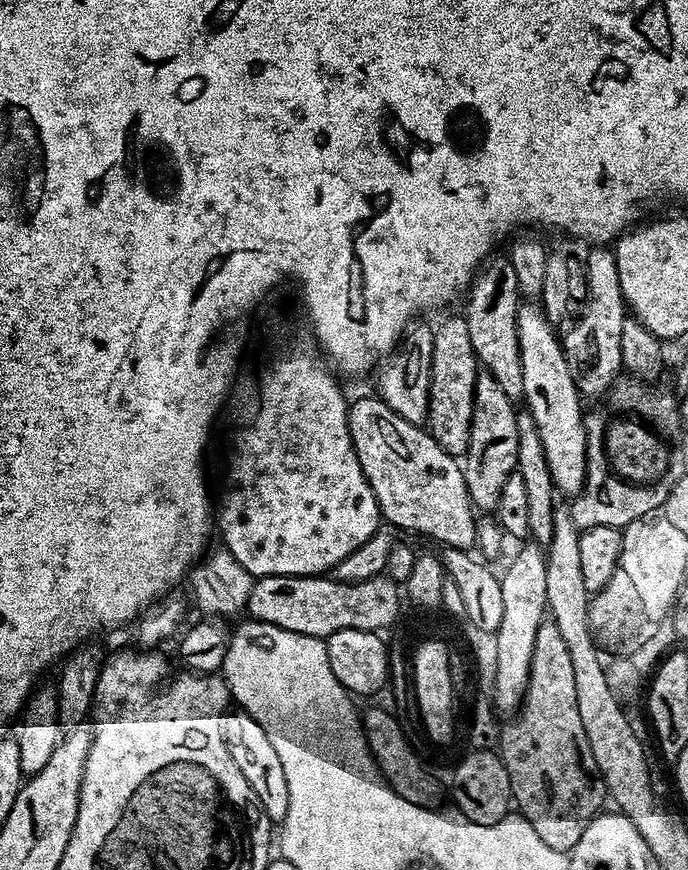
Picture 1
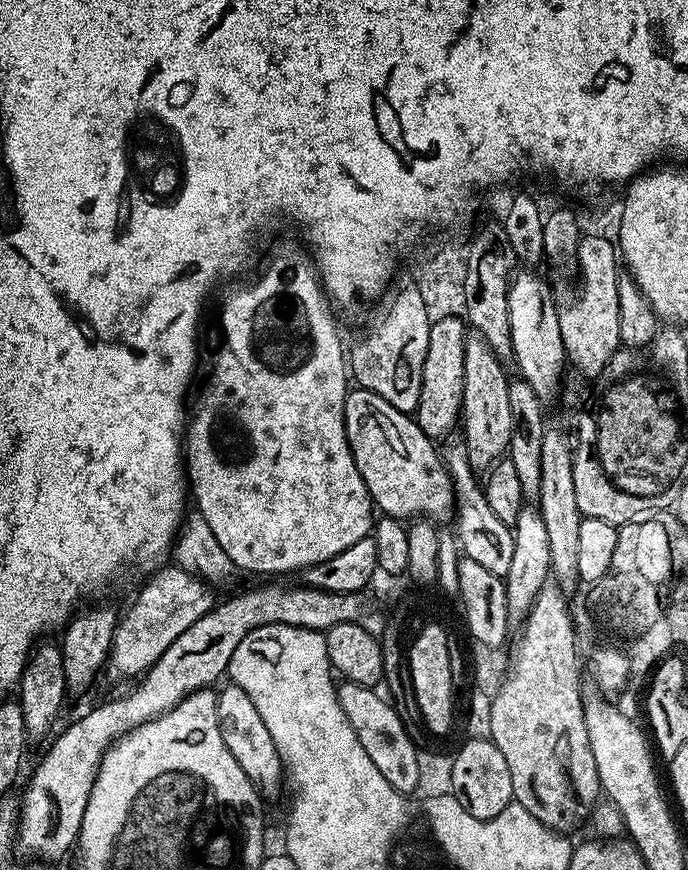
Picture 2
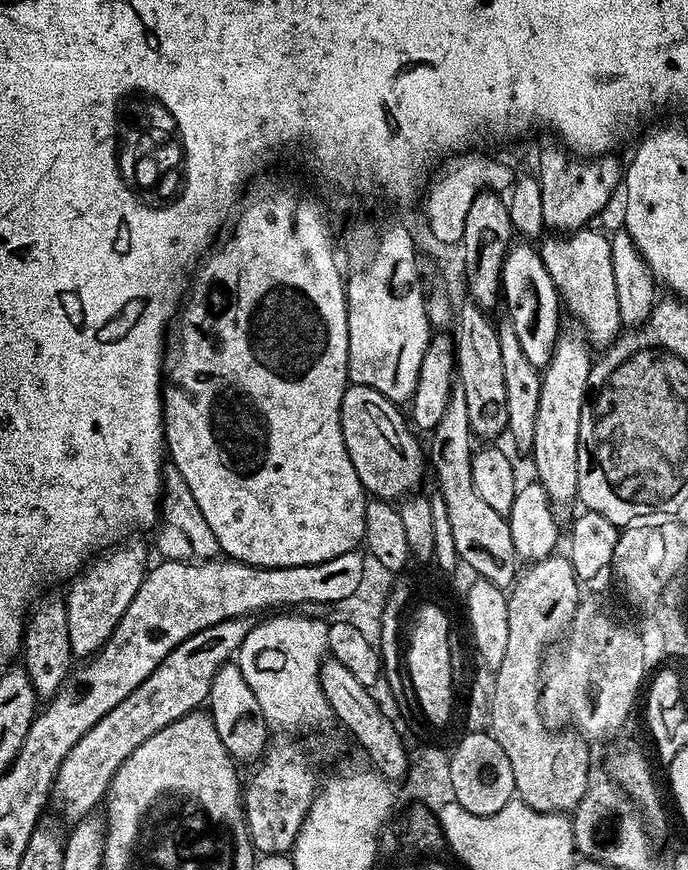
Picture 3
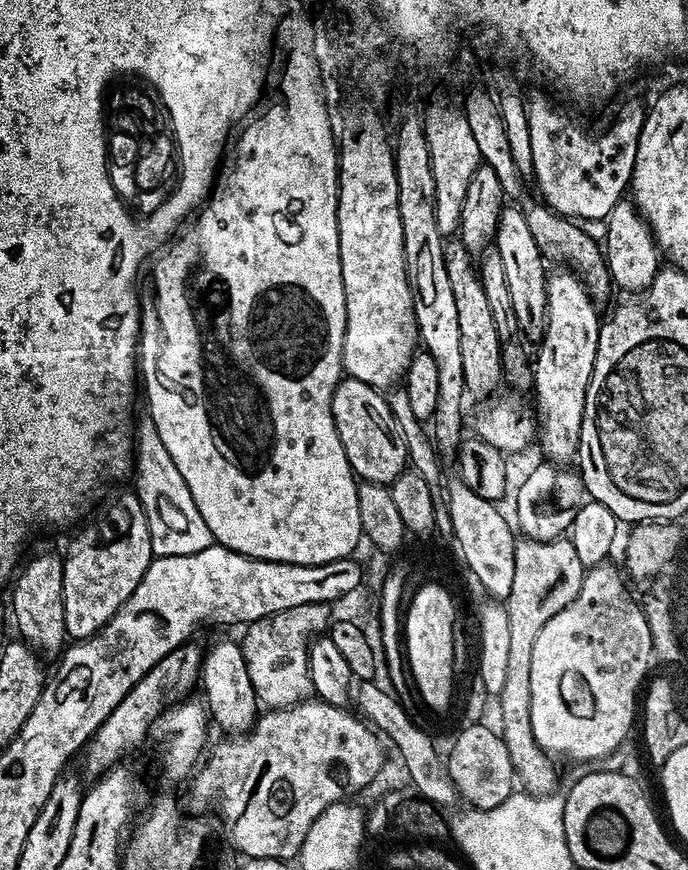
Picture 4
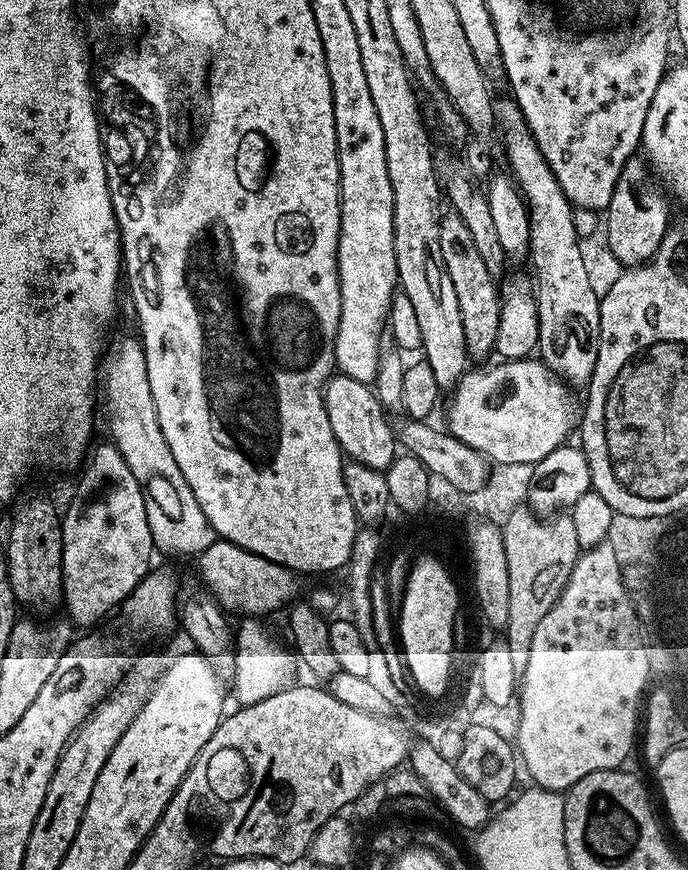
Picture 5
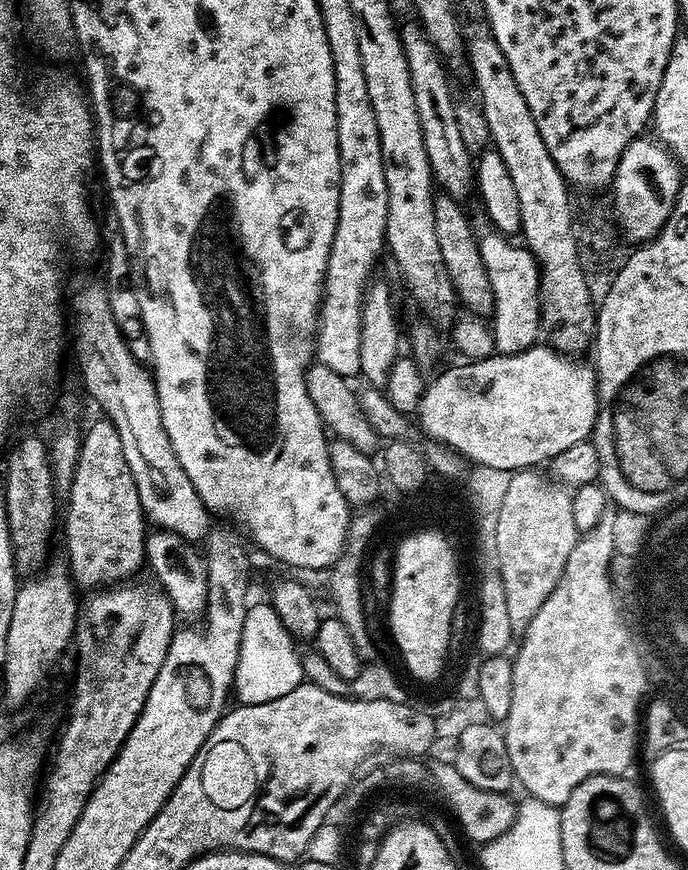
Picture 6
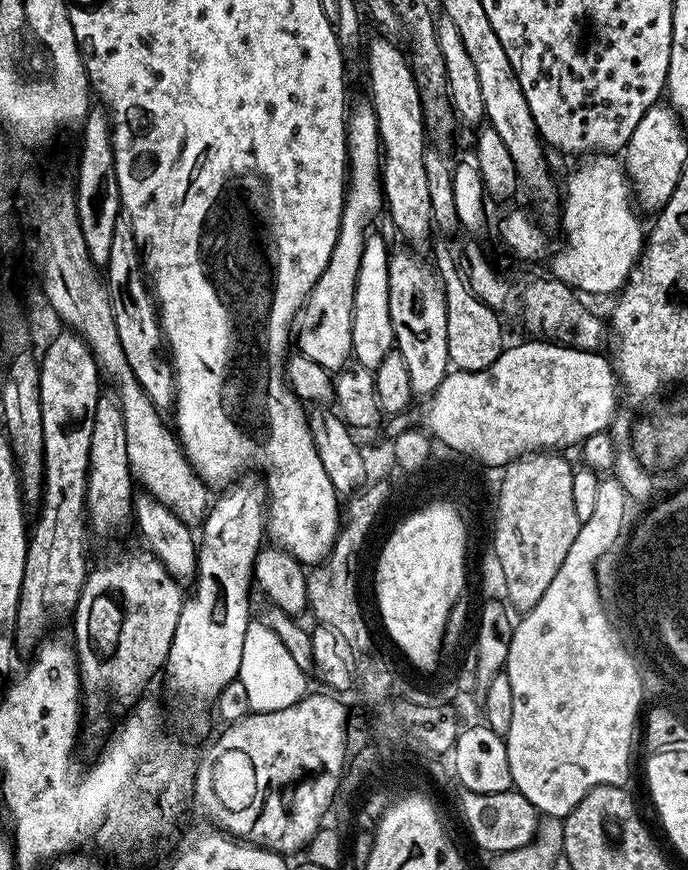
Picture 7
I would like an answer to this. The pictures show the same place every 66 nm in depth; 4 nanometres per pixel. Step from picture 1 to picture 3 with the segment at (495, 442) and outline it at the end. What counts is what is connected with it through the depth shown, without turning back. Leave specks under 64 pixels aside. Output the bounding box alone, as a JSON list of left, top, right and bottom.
[454,302,508,442]

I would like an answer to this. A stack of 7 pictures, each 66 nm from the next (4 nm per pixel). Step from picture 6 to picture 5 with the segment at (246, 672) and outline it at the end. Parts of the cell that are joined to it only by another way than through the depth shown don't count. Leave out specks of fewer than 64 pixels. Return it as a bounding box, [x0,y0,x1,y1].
[230,618,298,706]

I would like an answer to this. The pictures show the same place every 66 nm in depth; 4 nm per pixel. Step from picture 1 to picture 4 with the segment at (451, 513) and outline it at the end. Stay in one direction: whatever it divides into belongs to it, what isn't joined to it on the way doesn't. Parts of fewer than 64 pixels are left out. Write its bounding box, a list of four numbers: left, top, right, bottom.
[331,377,408,485]

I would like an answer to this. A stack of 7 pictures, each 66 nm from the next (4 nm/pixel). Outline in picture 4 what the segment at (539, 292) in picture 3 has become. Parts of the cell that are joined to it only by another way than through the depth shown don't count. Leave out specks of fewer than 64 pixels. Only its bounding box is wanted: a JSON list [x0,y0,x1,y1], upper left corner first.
[494,206,548,342]

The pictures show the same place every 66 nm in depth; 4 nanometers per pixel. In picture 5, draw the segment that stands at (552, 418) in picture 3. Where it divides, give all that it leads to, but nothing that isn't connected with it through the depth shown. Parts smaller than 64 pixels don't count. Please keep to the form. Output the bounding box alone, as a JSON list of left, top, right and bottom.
[495,98,600,389]

